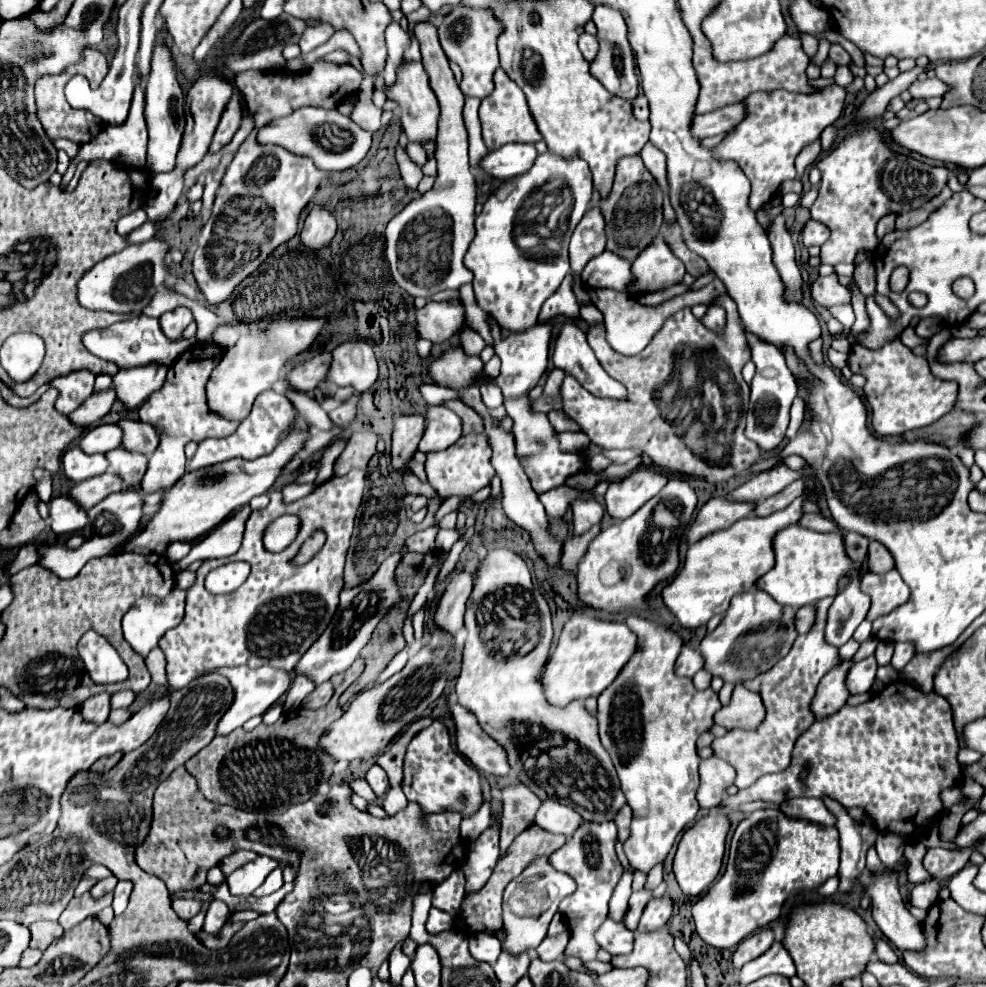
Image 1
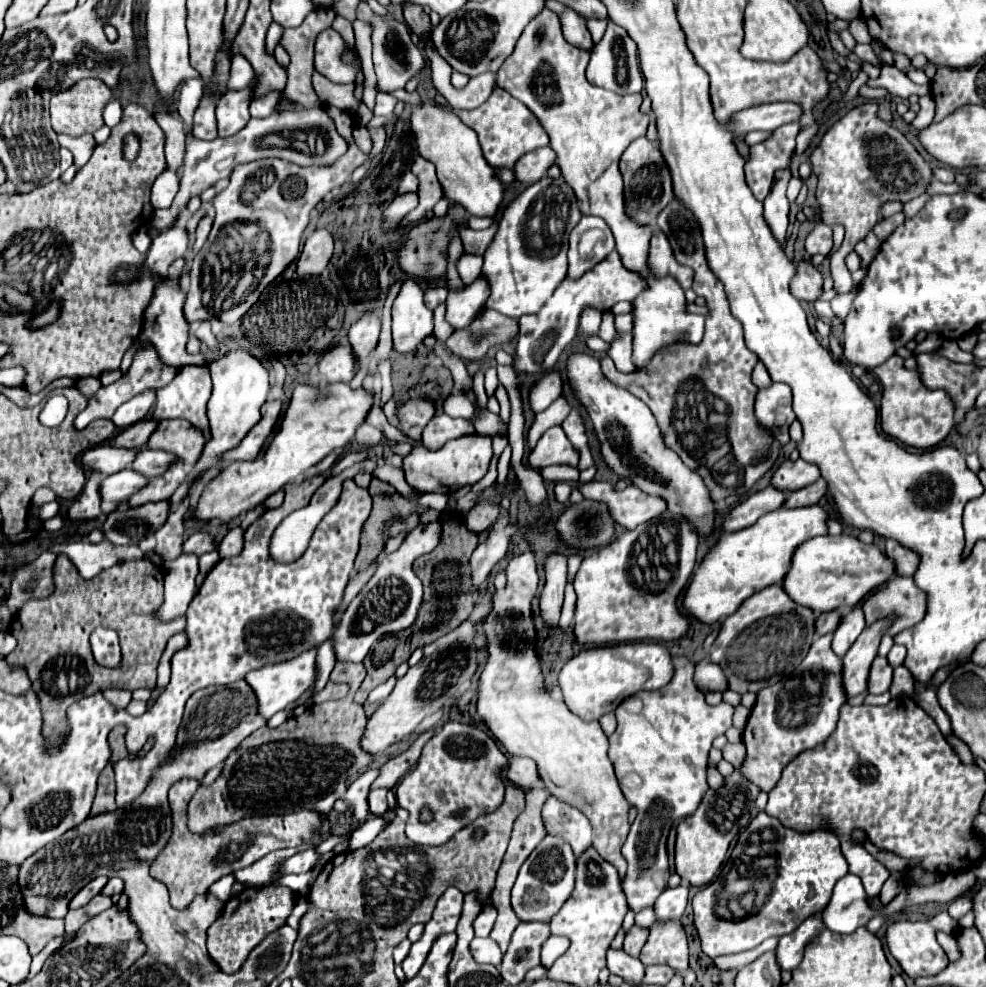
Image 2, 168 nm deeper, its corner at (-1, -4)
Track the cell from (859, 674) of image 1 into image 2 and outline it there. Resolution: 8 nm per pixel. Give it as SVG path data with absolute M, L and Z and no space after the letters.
M877 657L873 661L873 671L869 675L869 691L875 695L885 693L889 691L891 681L893 681L893 667L885 657Z

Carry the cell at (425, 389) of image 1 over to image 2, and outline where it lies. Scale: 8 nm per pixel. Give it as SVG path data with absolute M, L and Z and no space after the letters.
M461 393L449 395L443 403L443 409L449 417L461 417L461 419L469 419L475 413L473 401L467 395L461 395Z

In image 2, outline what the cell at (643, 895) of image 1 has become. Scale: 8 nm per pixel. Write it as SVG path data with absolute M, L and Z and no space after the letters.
M637 925L625 935L625 953L629 953L631 957L639 957L641 953L641 945L645 945L647 941L647 931L645 929L639 929Z

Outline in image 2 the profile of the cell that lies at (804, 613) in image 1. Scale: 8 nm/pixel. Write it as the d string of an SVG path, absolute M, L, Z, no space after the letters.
M829 611L829 613L821 613L817 617L817 635L827 635L827 633L835 633L835 629L841 623L841 613L839 611Z

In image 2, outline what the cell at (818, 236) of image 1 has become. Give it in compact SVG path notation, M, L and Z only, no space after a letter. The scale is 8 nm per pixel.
M817 223L813 227L813 231L809 233L807 241L805 241L805 249L809 253L809 257L821 253L821 255L829 255L831 253L831 247L833 247L833 237L831 237L831 227L829 225L823 225L823 223Z

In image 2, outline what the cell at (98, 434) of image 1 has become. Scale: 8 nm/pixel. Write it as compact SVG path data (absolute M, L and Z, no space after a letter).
M143 419L141 423L135 423L133 427L129 427L129 431L123 431L121 435L115 435L115 439L111 441L117 447L143 447L149 441L149 435L157 429L157 421L155 419Z

